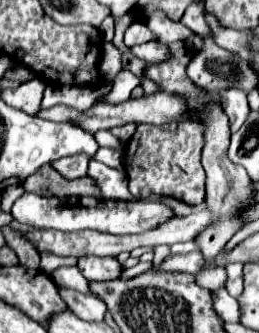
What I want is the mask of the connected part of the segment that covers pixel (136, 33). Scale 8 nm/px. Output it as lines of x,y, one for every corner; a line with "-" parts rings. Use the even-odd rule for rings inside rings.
134,21
134,23
126,29
126,35
124,35
124,43
126,43
126,47
131,48
132,45
146,43
146,41
158,41
158,37
156,37
146,25

